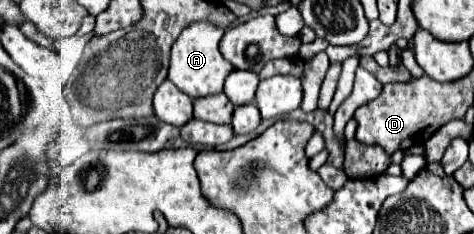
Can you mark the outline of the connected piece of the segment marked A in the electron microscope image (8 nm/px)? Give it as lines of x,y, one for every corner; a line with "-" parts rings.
193,22
187,26
179,38
173,42
171,48
171,66
169,66
169,80
193,100
219,94
223,92
225,78
233,72
233,64
229,64
219,50
219,42
223,38
223,30
209,24
209,22

